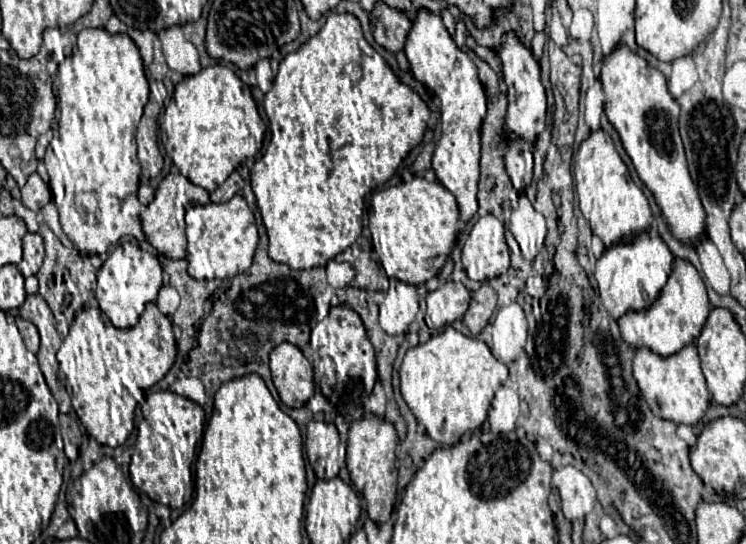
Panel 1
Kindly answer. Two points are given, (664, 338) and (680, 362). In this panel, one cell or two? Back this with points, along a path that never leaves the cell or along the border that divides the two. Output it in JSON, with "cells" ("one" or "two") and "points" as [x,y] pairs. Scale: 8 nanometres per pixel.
{"cells":"two","points":[[635,350],[647,348],[661,357],[670,357],[681,351],[681,349],[696,344]]}

